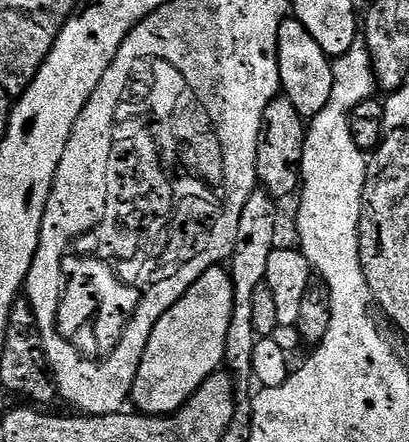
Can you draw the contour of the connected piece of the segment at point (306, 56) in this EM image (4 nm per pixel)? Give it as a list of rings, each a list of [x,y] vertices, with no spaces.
[[[293,16],[284,18],[277,32],[277,64],[279,65],[279,88],[282,97],[297,108],[299,115],[305,120],[313,119],[329,101],[333,91],[332,59],[321,52],[321,44],[305,32],[305,24],[301,24]]]

